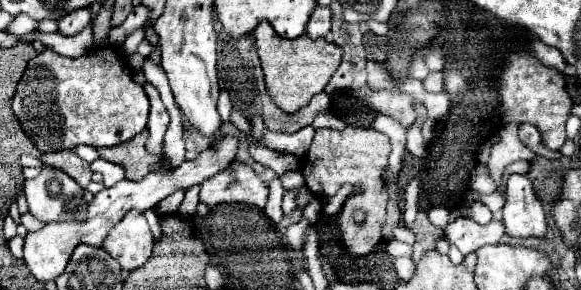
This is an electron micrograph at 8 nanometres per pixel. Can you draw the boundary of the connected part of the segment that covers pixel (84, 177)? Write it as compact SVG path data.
M57 151L57 153L45 153L41 155L41 163L47 167L55 167L67 175L71 175L81 187L87 187L91 183L91 169L89 163L83 161L75 151Z

